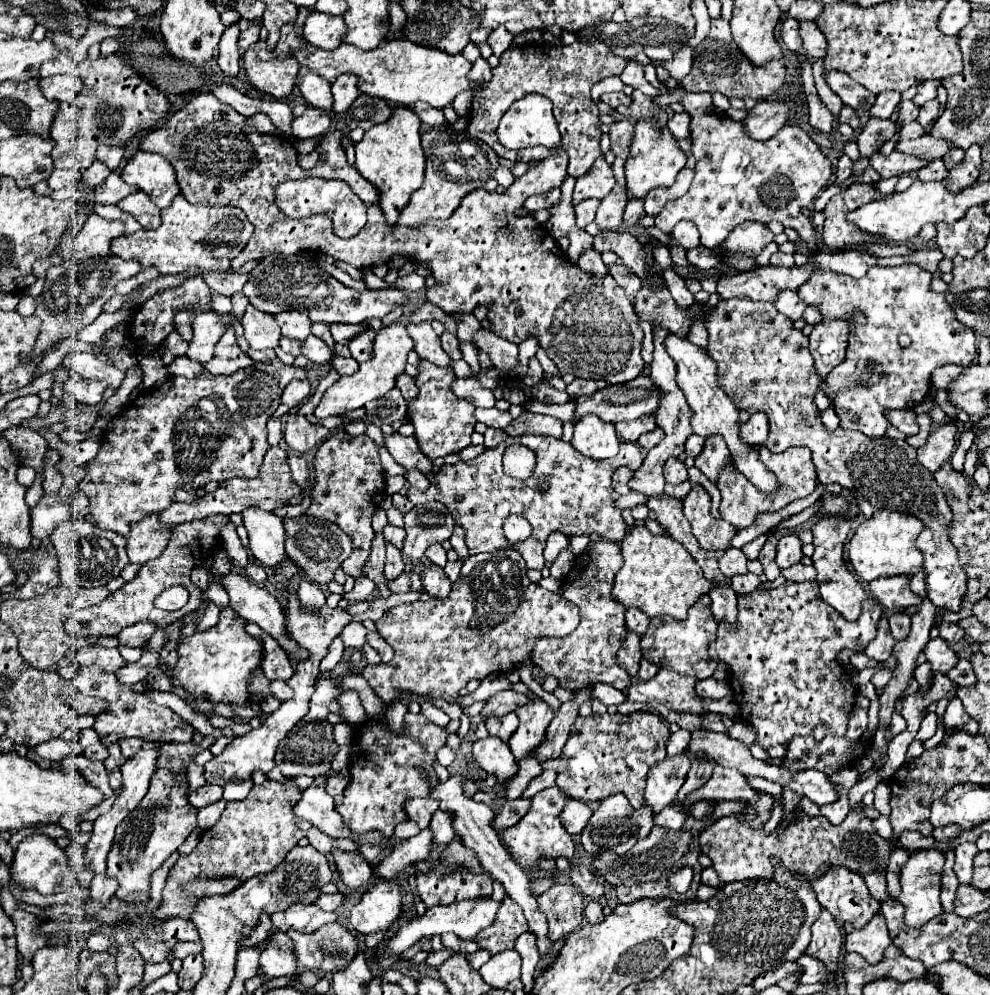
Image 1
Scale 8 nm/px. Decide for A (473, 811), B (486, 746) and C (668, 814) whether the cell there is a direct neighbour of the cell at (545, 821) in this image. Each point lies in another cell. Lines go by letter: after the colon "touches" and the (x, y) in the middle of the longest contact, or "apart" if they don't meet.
A: touches (509, 852)
B: apart
C: apart

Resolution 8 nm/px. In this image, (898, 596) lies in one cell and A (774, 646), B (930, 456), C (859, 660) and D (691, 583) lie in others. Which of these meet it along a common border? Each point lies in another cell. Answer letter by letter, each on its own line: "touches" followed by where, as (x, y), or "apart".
A: touches (878, 603)
B: apart
C: apart
D: apart

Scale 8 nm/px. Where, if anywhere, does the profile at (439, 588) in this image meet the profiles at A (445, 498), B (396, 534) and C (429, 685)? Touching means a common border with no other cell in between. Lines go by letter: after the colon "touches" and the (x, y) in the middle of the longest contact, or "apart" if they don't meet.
A: apart
B: apart
C: touches (435, 597)

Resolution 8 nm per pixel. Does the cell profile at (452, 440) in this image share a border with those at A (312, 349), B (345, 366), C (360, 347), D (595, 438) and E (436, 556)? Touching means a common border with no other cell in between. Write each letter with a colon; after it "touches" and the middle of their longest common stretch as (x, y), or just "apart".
A: apart
B: apart
C: apart
D: apart
E: apart

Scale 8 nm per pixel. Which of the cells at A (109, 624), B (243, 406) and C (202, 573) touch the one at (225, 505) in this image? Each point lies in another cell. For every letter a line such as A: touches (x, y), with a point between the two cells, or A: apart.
A: touches (202, 518)
B: touches (247, 477)
C: apart

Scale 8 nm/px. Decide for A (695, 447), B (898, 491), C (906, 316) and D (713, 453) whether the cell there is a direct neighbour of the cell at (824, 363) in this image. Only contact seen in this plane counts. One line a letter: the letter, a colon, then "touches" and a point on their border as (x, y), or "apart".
A: apart
B: touches (814, 361)
C: touches (845, 354)
D: apart

